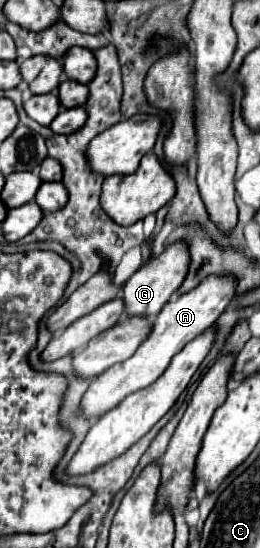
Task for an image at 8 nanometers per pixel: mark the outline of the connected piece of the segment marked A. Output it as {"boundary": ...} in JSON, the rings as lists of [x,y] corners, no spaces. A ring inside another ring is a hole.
{"boundary":[[[210,275],[198,287],[194,287],[188,293],[184,293],[182,297],[180,295],[172,297],[164,305],[164,309],[158,313],[158,317],[152,321],[152,329],[150,329],[148,337],[140,343],[138,351],[128,361],[116,363],[114,367],[104,371],[96,381],[92,381],[92,385],[88,387],[88,391],[84,393],[82,401],[80,401],[78,415],[84,417],[86,421],[94,423],[104,413],[108,413],[108,409],[114,409],[116,405],[120,405],[120,401],[124,401],[124,397],[128,397],[130,393],[140,391],[140,389],[148,387],[150,383],[154,383],[166,371],[166,367],[170,365],[172,357],[178,351],[182,351],[188,341],[196,339],[210,325],[214,325],[218,315],[230,303],[230,299],[234,295],[234,287],[236,287],[236,279],[234,277]]]}

